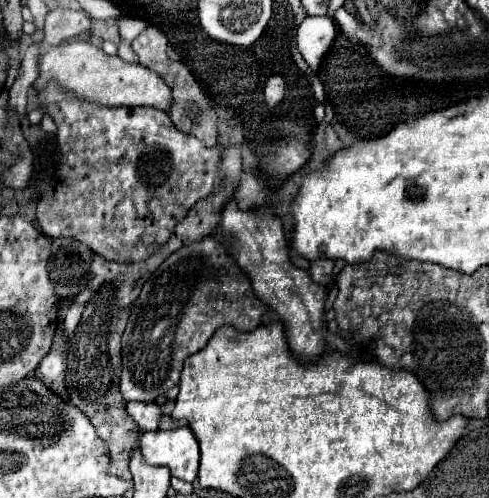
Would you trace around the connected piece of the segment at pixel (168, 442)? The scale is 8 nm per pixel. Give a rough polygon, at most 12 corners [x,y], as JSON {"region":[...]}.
{"region":[[189,427],[143,433],[149,465],[197,479],[199,443]]}

